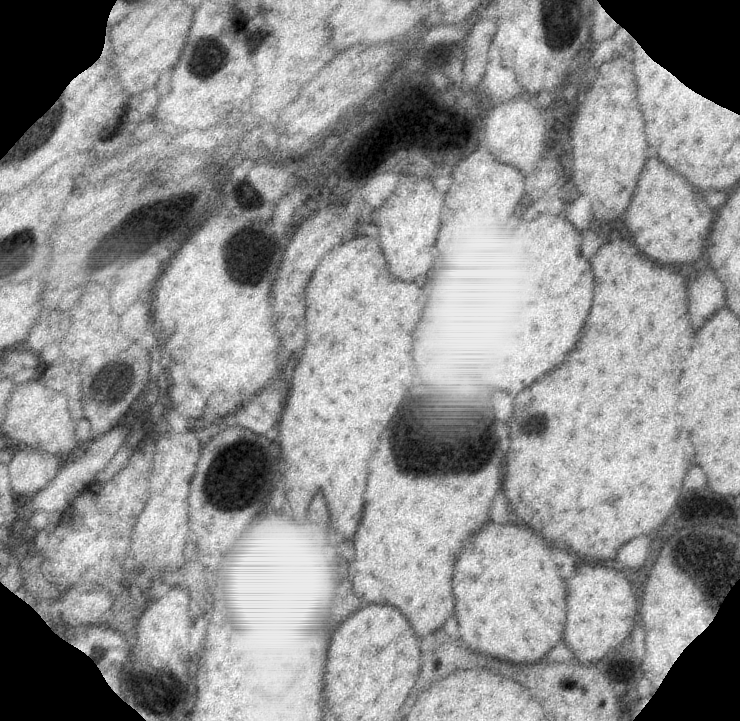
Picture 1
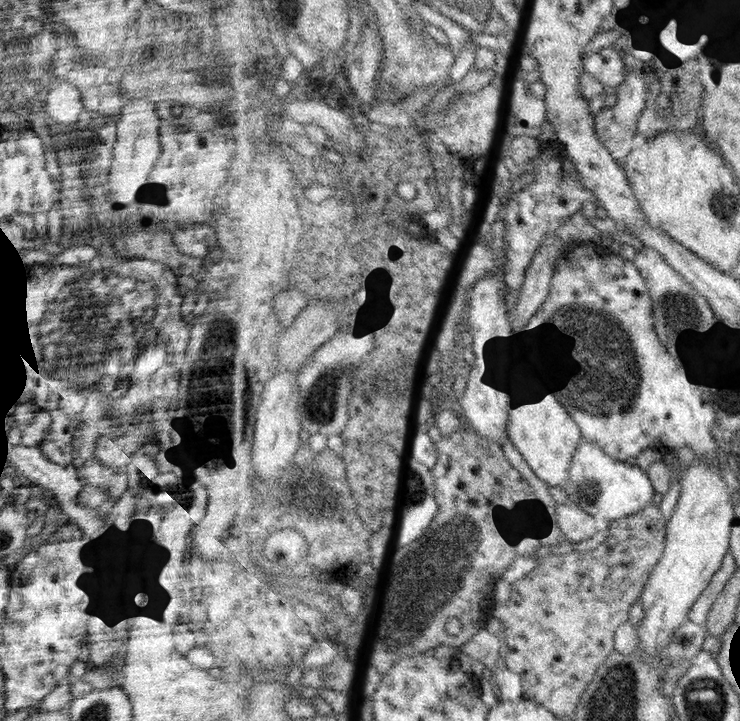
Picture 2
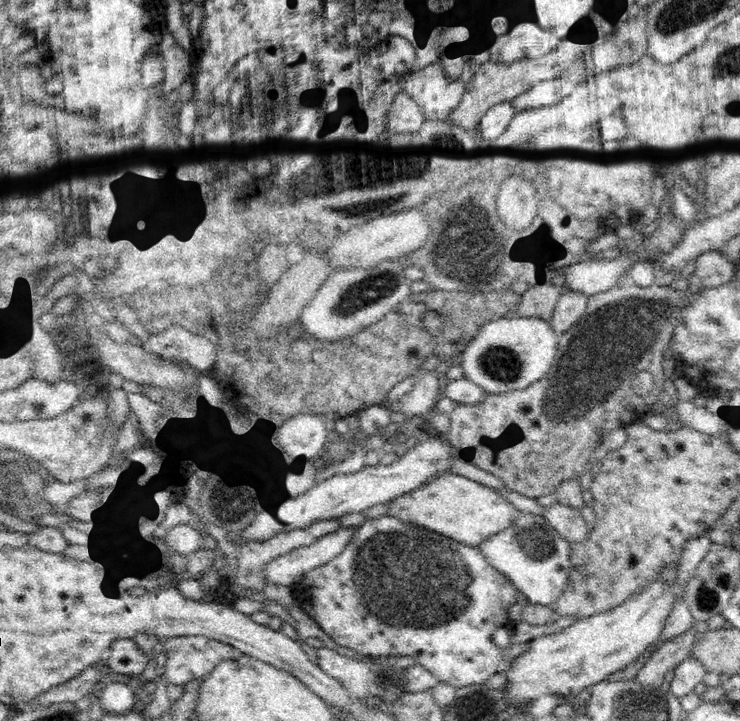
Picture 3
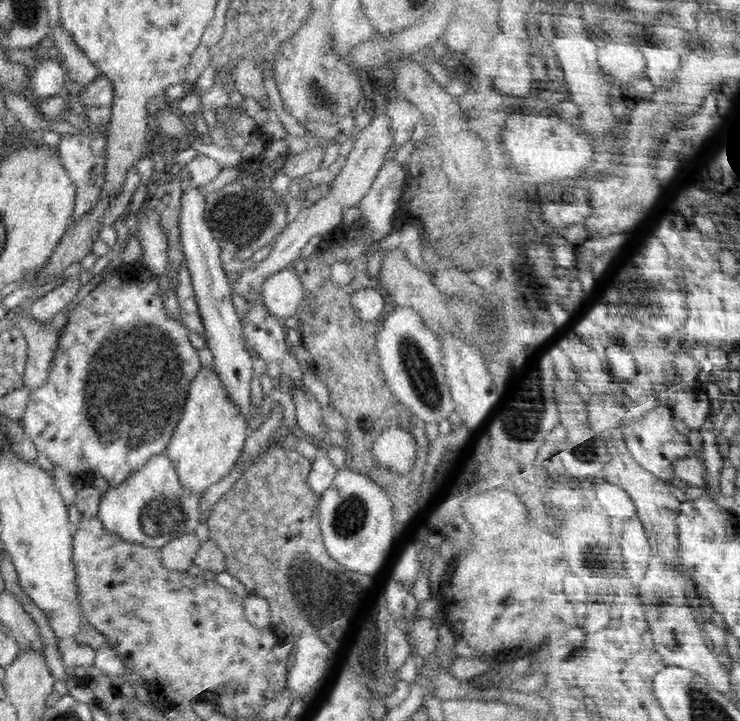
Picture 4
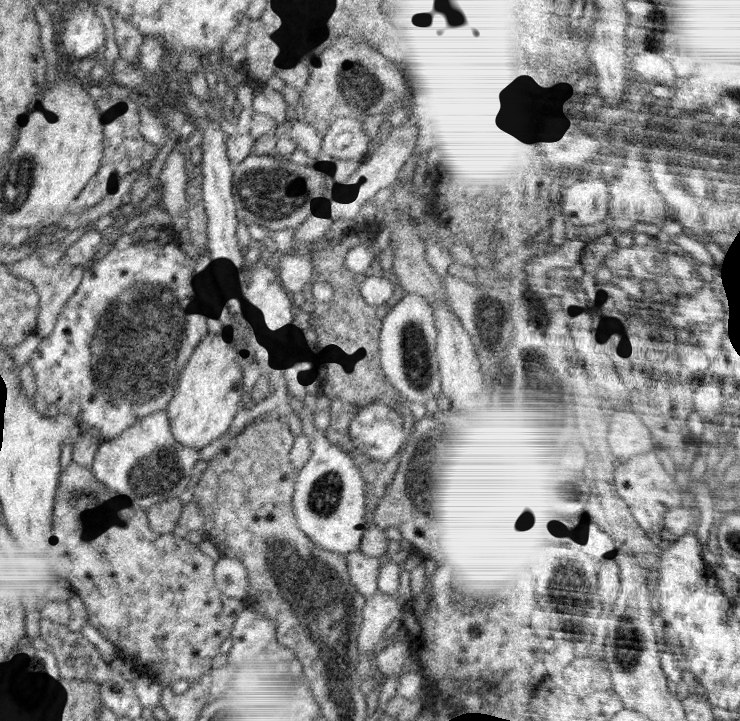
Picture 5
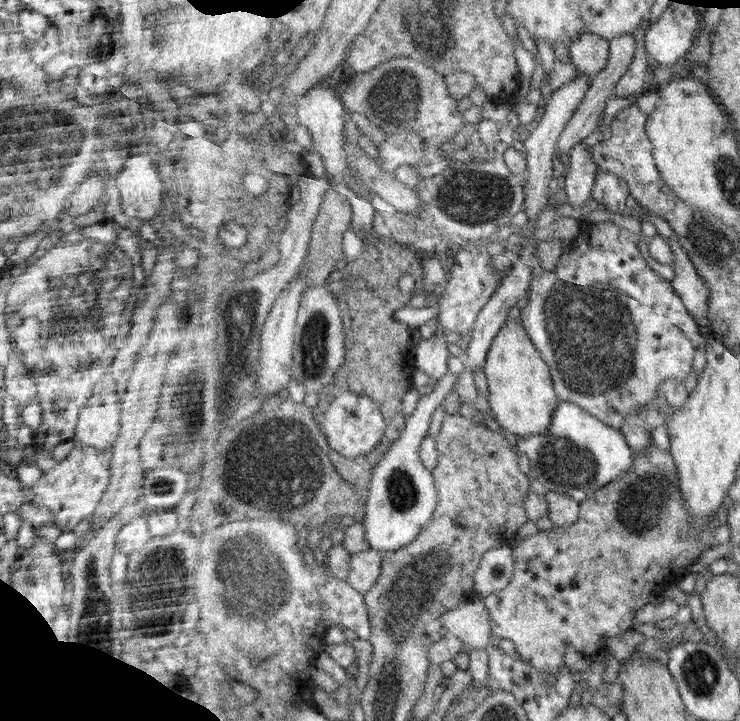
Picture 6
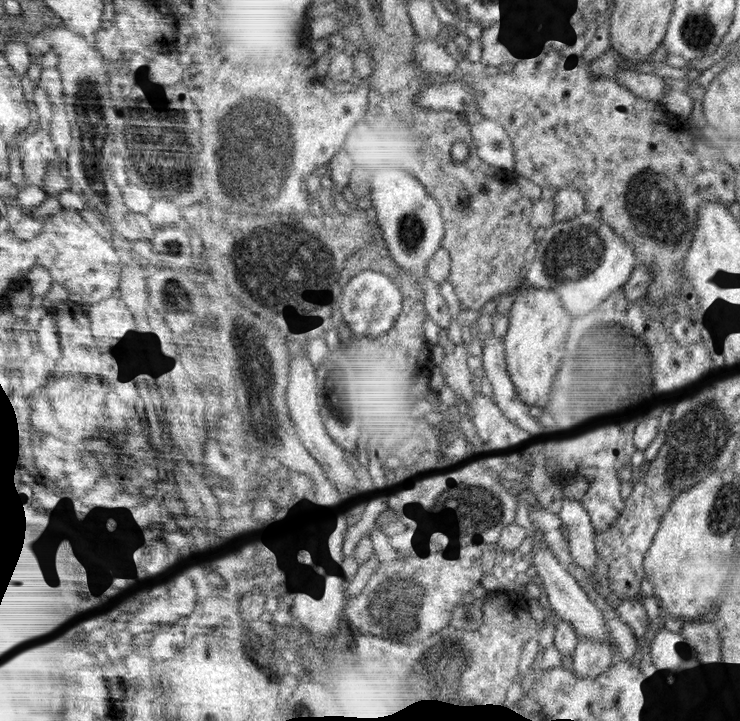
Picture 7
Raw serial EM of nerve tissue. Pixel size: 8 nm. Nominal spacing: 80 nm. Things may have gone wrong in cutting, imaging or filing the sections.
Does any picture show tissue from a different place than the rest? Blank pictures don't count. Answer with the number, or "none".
1

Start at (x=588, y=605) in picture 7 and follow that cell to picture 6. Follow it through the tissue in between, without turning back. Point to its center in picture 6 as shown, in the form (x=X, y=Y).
(x=540, y=144)

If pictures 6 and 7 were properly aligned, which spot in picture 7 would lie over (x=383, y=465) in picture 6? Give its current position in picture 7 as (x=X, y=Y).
(x=394, y=262)

